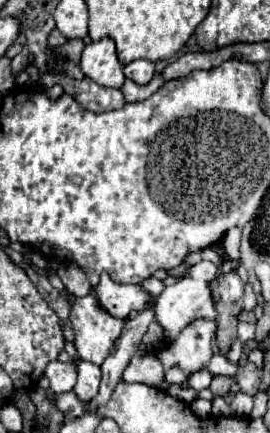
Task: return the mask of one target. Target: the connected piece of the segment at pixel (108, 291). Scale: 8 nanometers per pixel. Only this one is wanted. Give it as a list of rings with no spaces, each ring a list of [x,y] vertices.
[[[105,271],[101,273],[101,279],[91,289],[91,293],[95,295],[99,307],[117,319],[125,319],[133,309],[141,311],[151,301],[151,295],[141,285],[115,283]]]

